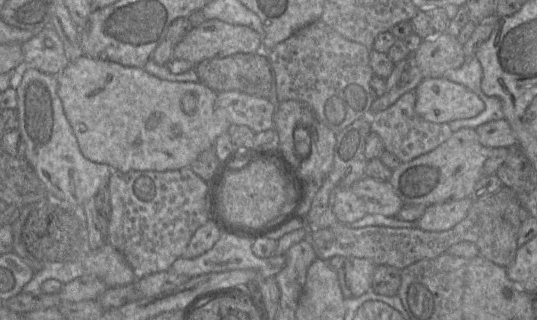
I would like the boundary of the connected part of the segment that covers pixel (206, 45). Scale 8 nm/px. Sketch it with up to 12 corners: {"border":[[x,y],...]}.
{"border":[[205,20],[173,48],[204,60],[261,50],[252,28]]}

